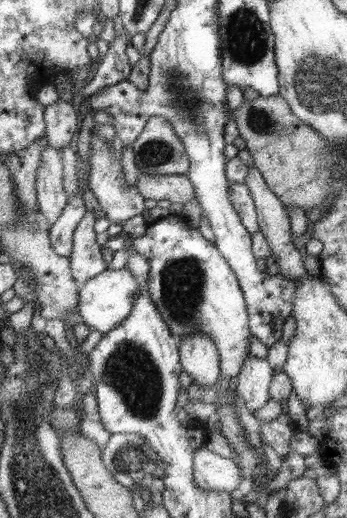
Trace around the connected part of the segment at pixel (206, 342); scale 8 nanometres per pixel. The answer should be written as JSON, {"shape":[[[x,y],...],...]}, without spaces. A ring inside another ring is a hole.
{"shape":[[[195,332],[182,337],[179,354],[181,367],[192,377],[194,384],[208,388],[222,377],[218,347],[207,334]]]}

